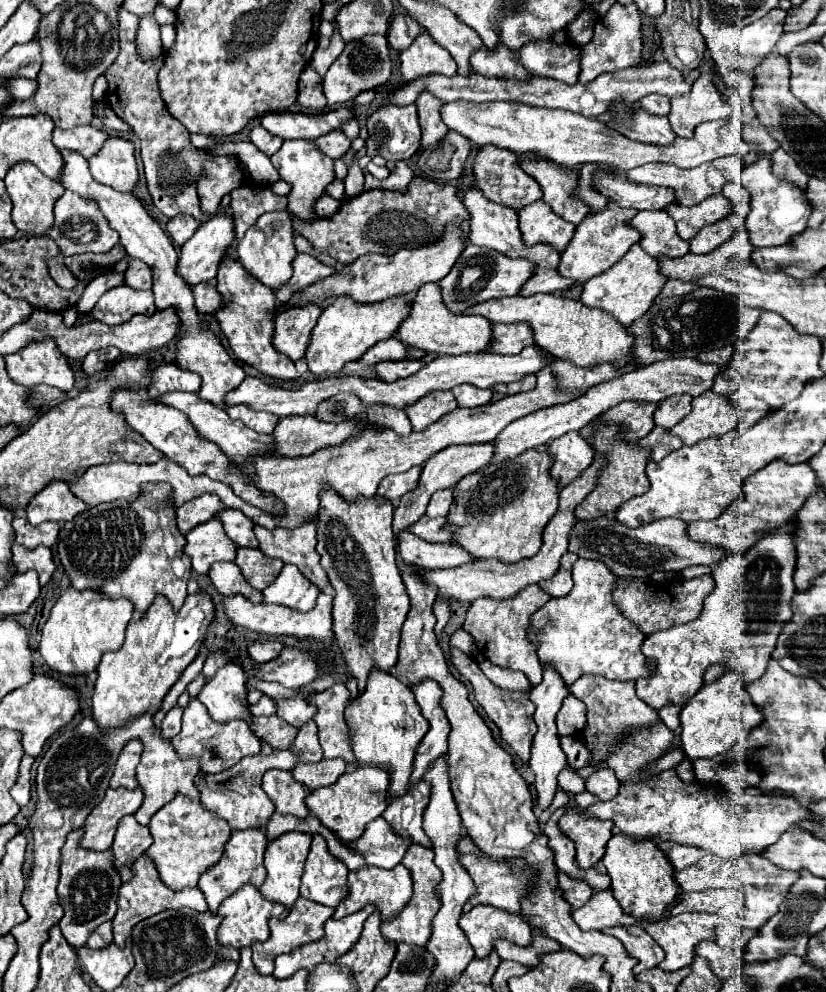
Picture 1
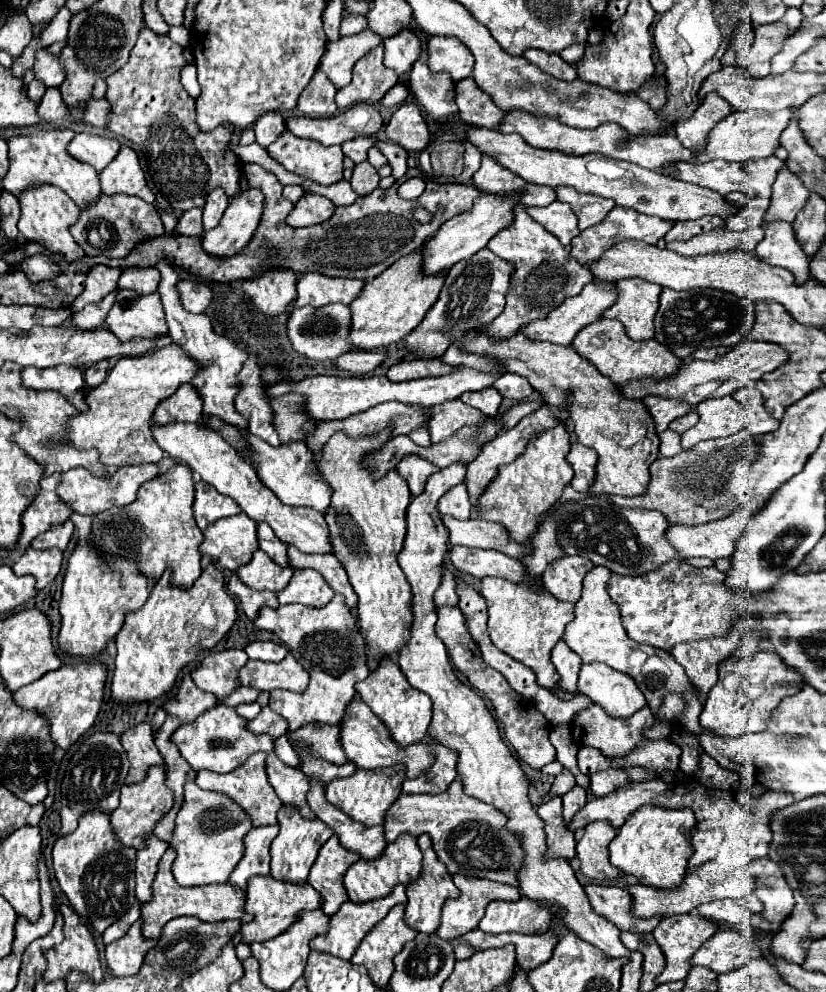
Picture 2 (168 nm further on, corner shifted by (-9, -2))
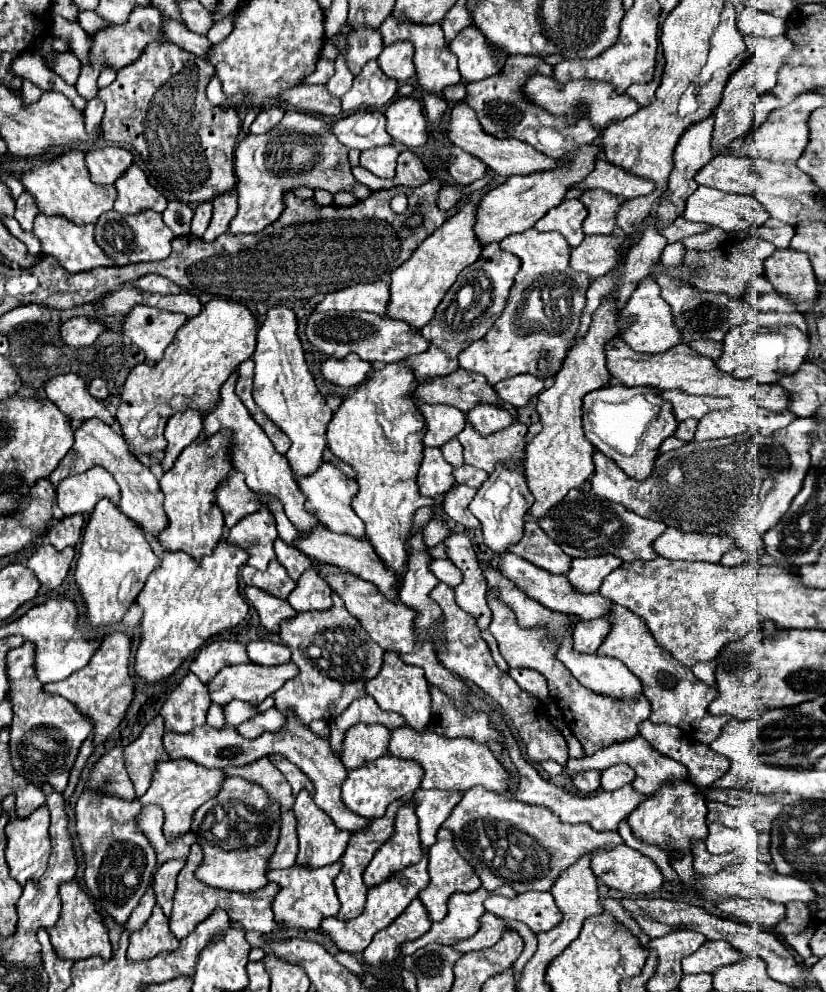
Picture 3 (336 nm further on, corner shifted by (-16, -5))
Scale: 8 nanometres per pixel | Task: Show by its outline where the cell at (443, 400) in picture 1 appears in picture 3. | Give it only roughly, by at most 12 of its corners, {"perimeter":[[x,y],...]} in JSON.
{"perimeter":[[466,426],[456,436],[464,460],[494,472],[496,464],[522,472],[528,426],[476,434]]}

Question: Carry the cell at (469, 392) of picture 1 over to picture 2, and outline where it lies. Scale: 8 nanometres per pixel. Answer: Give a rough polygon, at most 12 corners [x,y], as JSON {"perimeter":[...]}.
{"perimeter":[[495,387],[463,393],[461,401],[495,417],[503,397]]}

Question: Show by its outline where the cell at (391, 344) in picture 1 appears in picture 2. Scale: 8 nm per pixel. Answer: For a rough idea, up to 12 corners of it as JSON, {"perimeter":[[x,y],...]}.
{"perimeter":[[349,351],[337,367],[367,375],[385,361],[383,351]]}

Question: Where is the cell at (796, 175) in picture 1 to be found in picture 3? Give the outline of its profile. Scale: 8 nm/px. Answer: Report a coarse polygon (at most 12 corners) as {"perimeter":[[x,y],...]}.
{"perimeter":[[766,222],[754,230],[778,250],[788,248],[794,228]]}

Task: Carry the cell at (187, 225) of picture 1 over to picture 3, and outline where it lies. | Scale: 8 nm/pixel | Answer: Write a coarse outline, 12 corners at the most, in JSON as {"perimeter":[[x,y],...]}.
{"perimeter":[[212,202],[194,210],[192,234],[202,236],[212,218]]}

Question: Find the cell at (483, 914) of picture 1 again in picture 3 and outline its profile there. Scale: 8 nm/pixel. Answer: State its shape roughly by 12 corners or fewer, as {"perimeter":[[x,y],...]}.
{"perimeter":[[550,892],[492,894],[484,908],[536,934],[562,918]]}

